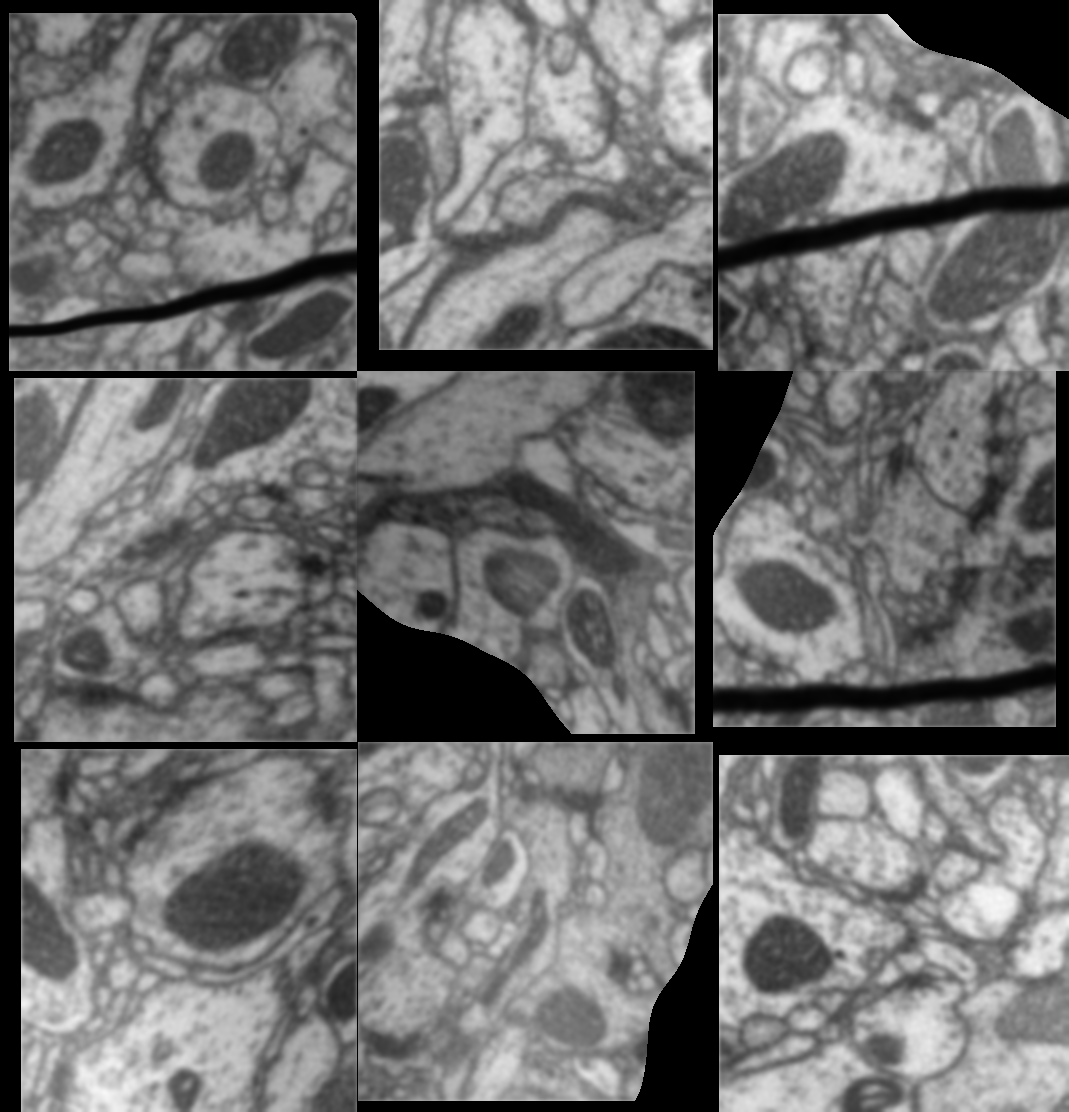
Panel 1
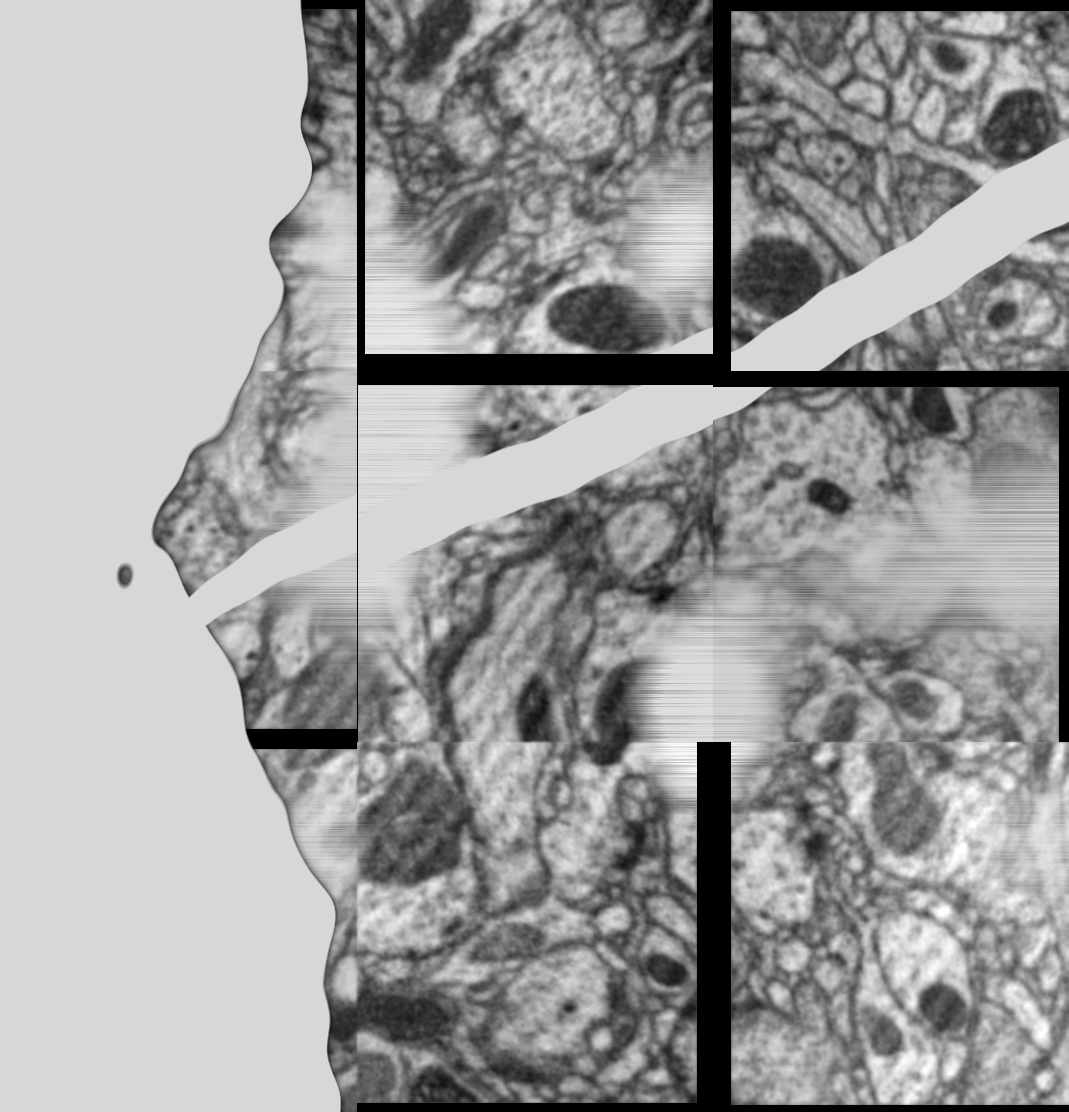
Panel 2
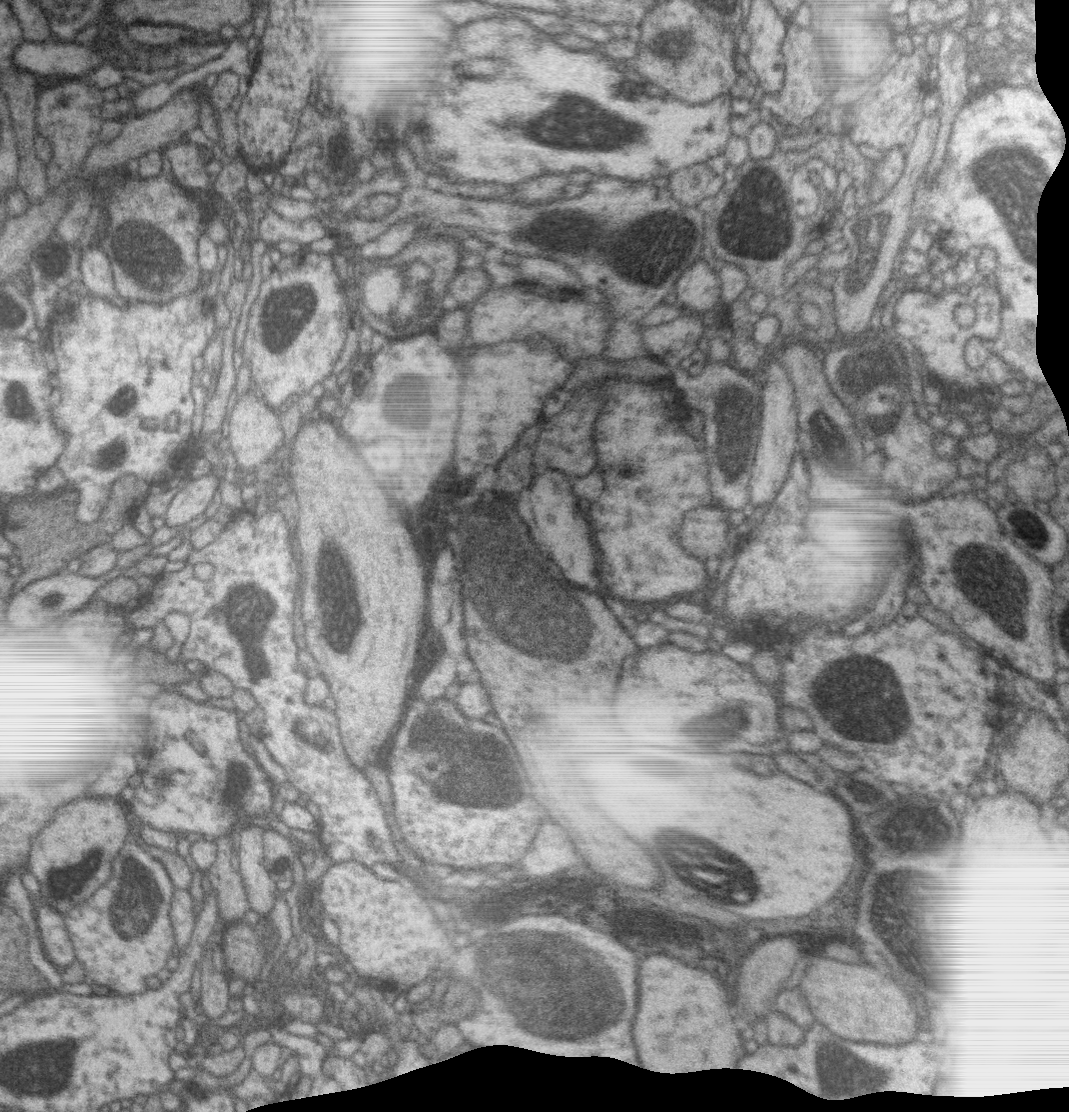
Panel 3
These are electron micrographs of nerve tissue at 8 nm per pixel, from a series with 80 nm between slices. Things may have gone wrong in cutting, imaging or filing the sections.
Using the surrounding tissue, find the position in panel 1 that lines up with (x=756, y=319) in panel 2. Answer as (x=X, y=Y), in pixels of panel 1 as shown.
(x=176, y=956)

